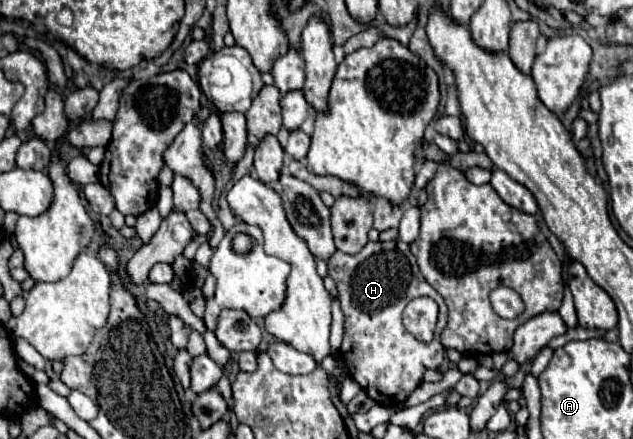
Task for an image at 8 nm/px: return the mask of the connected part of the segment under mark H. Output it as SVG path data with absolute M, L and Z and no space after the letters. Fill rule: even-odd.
M401 240L369 242L357 254L337 250L327 260L327 266L345 314L341 360L345 360L349 376L357 380L373 400L401 406L421 384L425 370L437 370L445 360L445 348L439 340L439 334L447 324L445 300L421 276L409 244ZM419 296L429 296L439 304L439 320L435 326L435 338L431 342L419 342L401 324L403 308L407 302Z

